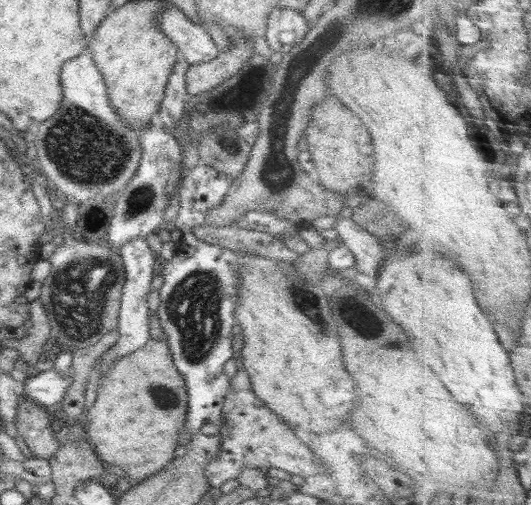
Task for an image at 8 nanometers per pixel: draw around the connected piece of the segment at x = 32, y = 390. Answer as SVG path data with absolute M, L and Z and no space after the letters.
M73 368L60 375L55 369L39 372L37 376L30 377L23 382L19 392L27 400L33 400L46 408L53 408L63 400L73 377Z

